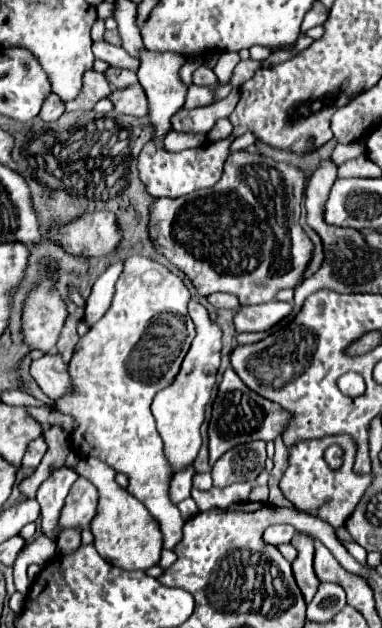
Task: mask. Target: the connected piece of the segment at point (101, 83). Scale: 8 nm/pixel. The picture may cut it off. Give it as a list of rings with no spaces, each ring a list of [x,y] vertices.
[[[88,70],[84,74],[84,86],[80,96],[76,96],[72,102],[66,102],[66,110],[92,110],[98,100],[112,94],[112,84],[104,78],[104,72]]]

